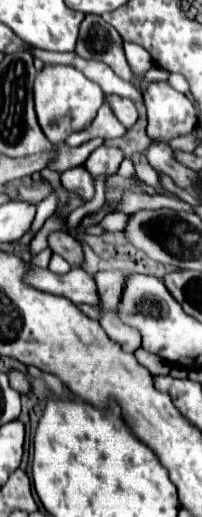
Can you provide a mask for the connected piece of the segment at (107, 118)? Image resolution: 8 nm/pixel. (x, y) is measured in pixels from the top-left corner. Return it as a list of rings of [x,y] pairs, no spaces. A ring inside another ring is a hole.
[[[106,102],[102,104],[102,108],[98,110],[98,116],[94,118],[94,122],[90,122],[84,130],[78,130],[78,132],[72,132],[68,138],[66,138],[66,144],[68,146],[80,146],[84,144],[86,140],[92,140],[96,136],[100,138],[118,138],[118,136],[124,136],[126,134],[126,126],[122,126],[118,122],[118,118],[112,114],[112,110],[106,106]]]

